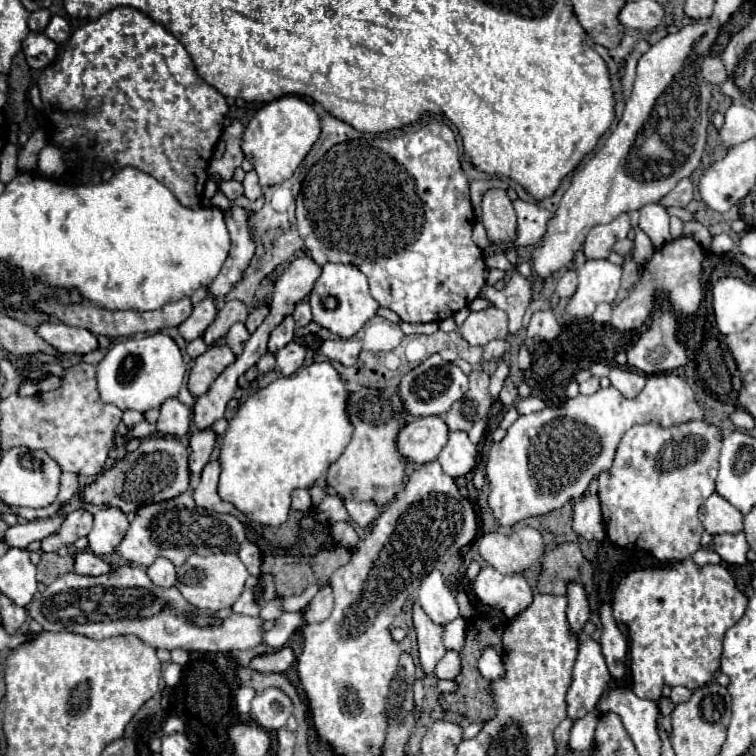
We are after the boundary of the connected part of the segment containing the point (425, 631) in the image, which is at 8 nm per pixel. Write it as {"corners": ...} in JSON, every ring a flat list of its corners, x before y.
{"corners":[[415,602,413,604,413,628,417,632,421,666,423,666,425,674,433,674,435,664,445,656,443,626,433,624,433,620,429,620,429,616,423,612,423,608]]}

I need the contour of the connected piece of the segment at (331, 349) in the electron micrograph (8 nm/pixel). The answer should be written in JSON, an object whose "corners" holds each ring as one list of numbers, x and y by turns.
{"corners":[[349,338,349,340,325,340,321,344,321,352,329,360,337,360,343,366,353,366,359,358,363,344,359,338]]}

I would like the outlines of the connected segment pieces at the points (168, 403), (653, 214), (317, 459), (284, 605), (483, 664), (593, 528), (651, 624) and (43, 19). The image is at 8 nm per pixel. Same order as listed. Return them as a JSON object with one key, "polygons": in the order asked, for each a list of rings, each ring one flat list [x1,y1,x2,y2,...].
{"polygons":[[[169,398,161,404,161,414,157,420,157,430,161,434,169,434,181,438,187,434,191,424,191,408,181,404,177,398]],[[649,204,639,210,639,228,651,238,655,248,661,248,671,240,669,234,669,214,661,204]],[[315,362,251,394,239,406,223,436,223,450,219,458,223,466,219,478,219,496,241,510,251,522,281,526,291,508,291,492,313,486,347,448,353,434,353,424,347,414,349,394,351,392,345,388,345,380,329,362]],[[311,586,311,588,305,590,301,596,283,598,283,600,281,600,281,610,283,610,283,612,297,612,297,610,303,610,303,608,309,604,309,600,317,594,319,588,321,588,321,586]],[[487,646,481,660,479,660,479,672,487,678,487,680,495,680,495,678,501,678,505,672,503,672,503,662,501,662,501,656,499,652,493,648,493,646]],[[585,494,579,498,573,506,575,516,573,516,573,530,579,536,585,536,587,540,597,540,601,542,605,538,605,526,601,518,601,506,599,506,599,496,597,494]],[[693,558,671,560,665,568,645,568,629,572,617,586,613,596,613,616,629,628,629,668,633,678,633,692,639,698,659,700,663,686,699,688,715,678,721,664,723,636,741,620,747,608,747,596,735,586,733,576,721,564,697,566]],[[47,8,35,10,35,12,31,14,31,18,29,18,29,28,31,28,33,32,43,32,45,26,47,26,47,22,49,22,49,18,51,18,51,14,49,14]]]}

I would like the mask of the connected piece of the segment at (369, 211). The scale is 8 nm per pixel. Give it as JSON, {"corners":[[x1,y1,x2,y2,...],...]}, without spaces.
{"corners":[[427,120,415,130,407,130,403,136,393,138,357,138,343,144,335,144,305,176,301,192,297,196,297,228,299,234,311,254,311,258,317,264,327,262,343,262,357,266,367,278,369,278,369,290,371,296,379,302,379,306,393,310,403,322,441,322,449,316,453,316,457,310,469,306,481,286,487,280,487,266,483,252,477,248,477,244,471,240,471,230,475,224,475,214,469,202,469,178,465,176,459,160,459,148,453,130,441,122,441,120]]}

